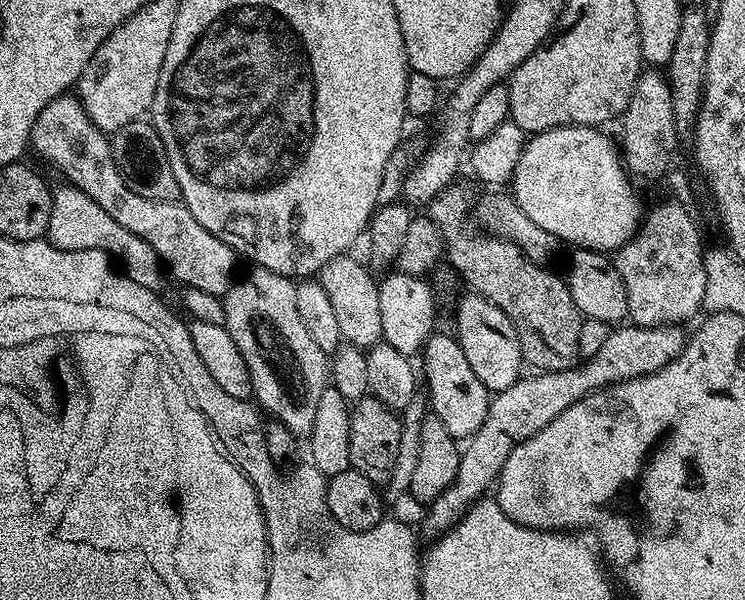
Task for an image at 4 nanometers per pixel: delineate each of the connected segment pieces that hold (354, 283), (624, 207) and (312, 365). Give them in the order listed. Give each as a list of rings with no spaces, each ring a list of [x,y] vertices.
[[[352,254],[335,256],[320,269],[318,279],[322,290],[326,290],[326,295],[334,305],[334,314],[338,314],[338,330],[342,330],[344,340],[367,350],[381,343],[382,310],[378,310],[380,286],[377,277],[368,273],[369,265],[365,264],[359,264]]]
[[[565,126],[537,132],[525,143],[522,158],[510,181],[510,196],[535,225],[554,234],[565,245],[576,244],[577,249],[590,252],[615,253],[626,241],[632,239],[645,215],[645,205],[640,205],[633,179],[622,159],[621,149],[596,126]]]
[[[253,267],[251,271],[244,277],[241,275],[229,292],[222,297],[223,325],[227,328],[230,338],[238,342],[238,350],[242,350],[246,366],[250,366],[255,403],[265,413],[268,411],[267,415],[271,419],[288,427],[297,438],[307,437],[314,426],[314,414],[318,414],[318,398],[322,398],[322,390],[330,384],[329,353],[318,350],[314,338],[310,338],[310,330],[306,330],[306,325],[298,315],[298,305],[294,299],[296,284],[289,277],[274,274],[265,268]]]

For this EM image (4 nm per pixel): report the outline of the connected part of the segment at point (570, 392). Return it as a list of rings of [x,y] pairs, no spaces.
[[[663,324],[657,328],[624,327],[613,327],[606,342],[583,361],[584,365],[581,363],[566,370],[532,374],[536,376],[525,375],[516,380],[514,386],[495,393],[489,399],[486,422],[482,422],[480,429],[468,437],[463,445],[454,482],[432,503],[423,517],[422,523],[430,531],[443,534],[462,519],[469,507],[487,493],[484,491],[488,487],[489,491],[499,481],[500,471],[506,466],[506,458],[510,458],[510,450],[526,442],[526,438],[538,434],[538,430],[550,426],[550,422],[554,422],[562,410],[574,406],[574,402],[599,388],[609,388],[611,384],[621,384],[635,376],[649,376],[669,364],[686,343],[685,329],[674,324]]]

